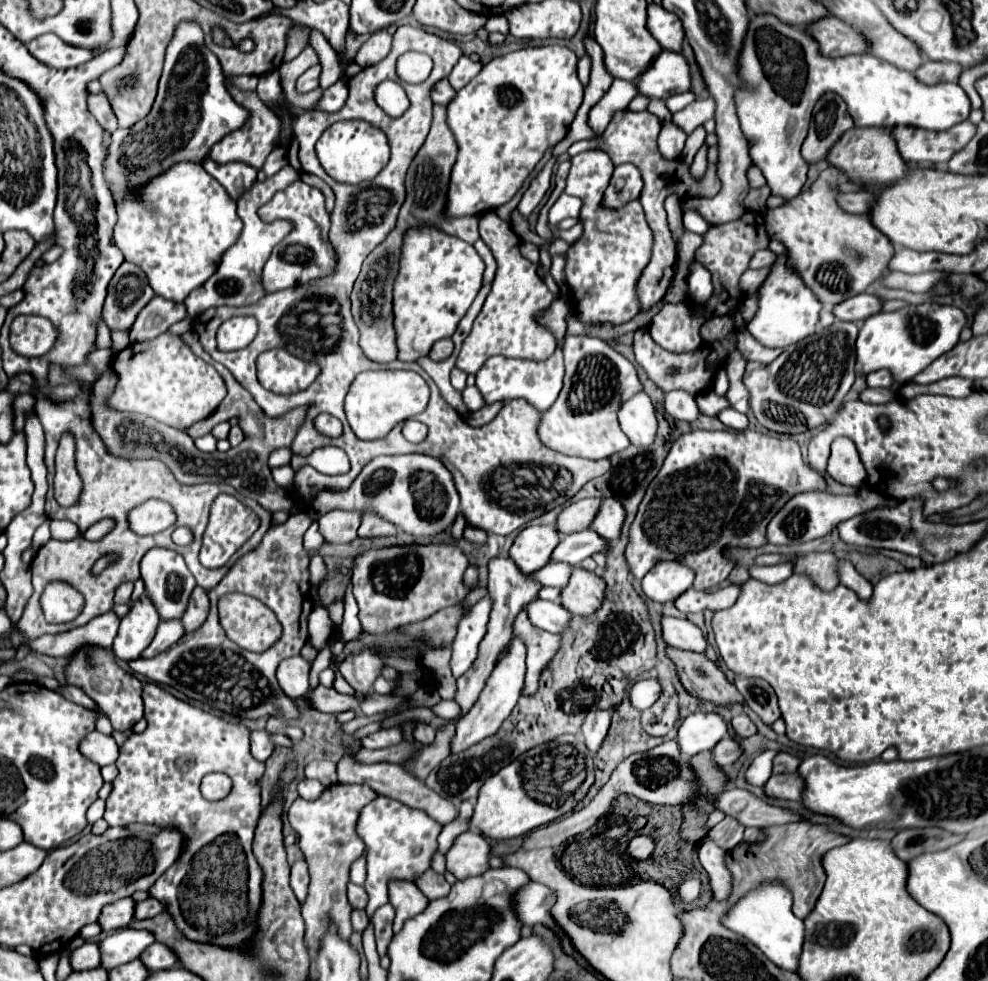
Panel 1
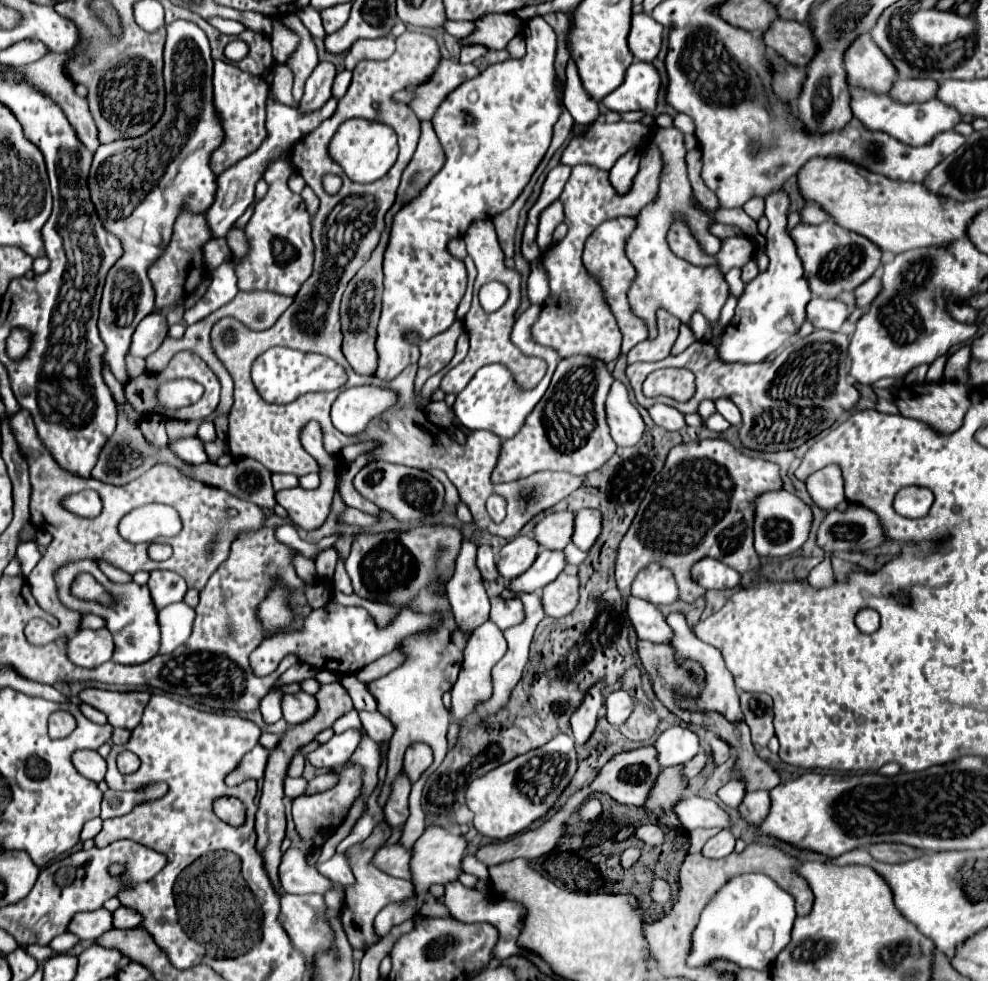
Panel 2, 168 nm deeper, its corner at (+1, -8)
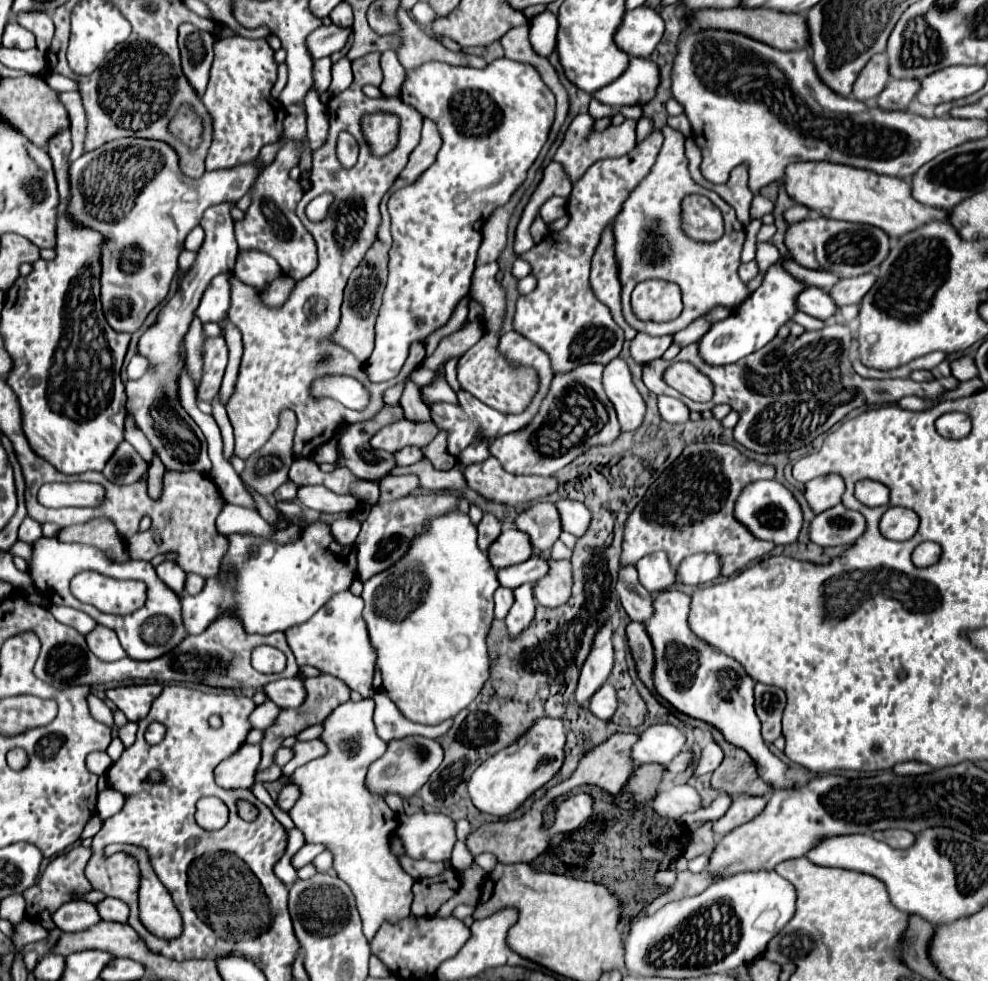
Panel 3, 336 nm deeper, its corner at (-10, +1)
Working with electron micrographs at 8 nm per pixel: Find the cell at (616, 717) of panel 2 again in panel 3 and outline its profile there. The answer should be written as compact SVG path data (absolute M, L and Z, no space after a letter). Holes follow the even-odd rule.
M608 682L602 684L598 688L598 692L594 692L594 696L588 702L588 710L600 720L610 720L612 714L616 712L616 706L618 706L616 704L616 692Z

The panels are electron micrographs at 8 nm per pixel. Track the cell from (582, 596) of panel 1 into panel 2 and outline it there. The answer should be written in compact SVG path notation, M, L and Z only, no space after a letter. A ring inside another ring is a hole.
M561 573L553 583L543 587L543 609L549 617L565 617L579 603L579 577Z

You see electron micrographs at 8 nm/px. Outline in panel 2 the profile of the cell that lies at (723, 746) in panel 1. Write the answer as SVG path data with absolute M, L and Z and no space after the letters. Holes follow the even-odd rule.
M701 751L699 755L695 755L689 763L685 763L685 769L683 769L683 775L687 777L687 779L693 779L693 777L697 777L701 771L703 771L703 767L707 765L707 761L709 761L709 755L705 753L705 751Z

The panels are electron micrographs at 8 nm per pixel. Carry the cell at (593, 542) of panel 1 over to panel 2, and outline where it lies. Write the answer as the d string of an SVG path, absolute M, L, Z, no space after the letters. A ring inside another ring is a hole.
M541 551L535 563L517 579L509 583L509 587L517 593L533 593L543 589L547 583L551 583L559 573L563 573L567 565L563 551Z

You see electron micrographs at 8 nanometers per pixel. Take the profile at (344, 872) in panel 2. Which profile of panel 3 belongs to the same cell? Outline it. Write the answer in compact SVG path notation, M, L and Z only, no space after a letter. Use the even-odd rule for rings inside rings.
M324 850L322 854L318 854L318 856L312 860L312 864L314 864L314 868L316 868L318 872L328 872L328 870L332 868L332 854L330 854L328 850Z

